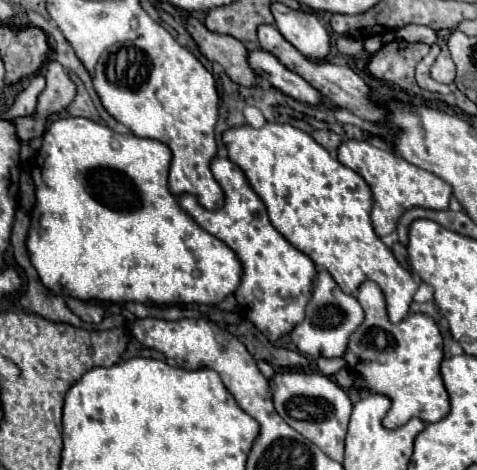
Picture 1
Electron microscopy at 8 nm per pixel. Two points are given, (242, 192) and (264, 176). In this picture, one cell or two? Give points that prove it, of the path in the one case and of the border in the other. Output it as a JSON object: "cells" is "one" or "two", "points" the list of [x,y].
{"cells":"two","points":[[225,155],[244,171],[250,186],[252,186],[256,194],[260,196],[262,202],[266,205],[270,222],[280,233]]}

